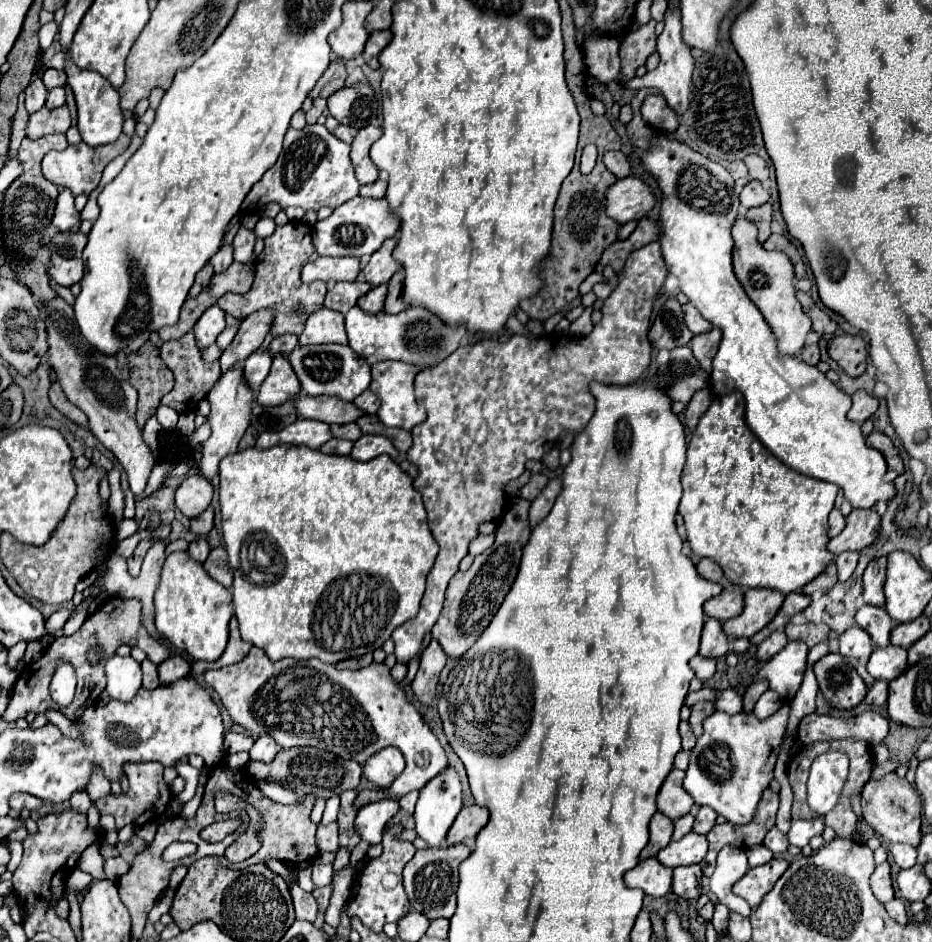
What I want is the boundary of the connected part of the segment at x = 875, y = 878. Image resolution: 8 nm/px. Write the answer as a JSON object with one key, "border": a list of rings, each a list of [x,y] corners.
{"border":[[[887,861],[875,867],[875,871],[873,871],[873,875],[871,875],[871,891],[873,891],[873,895],[875,895],[883,905],[893,899],[891,869],[889,869],[889,863],[887,863]]]}

